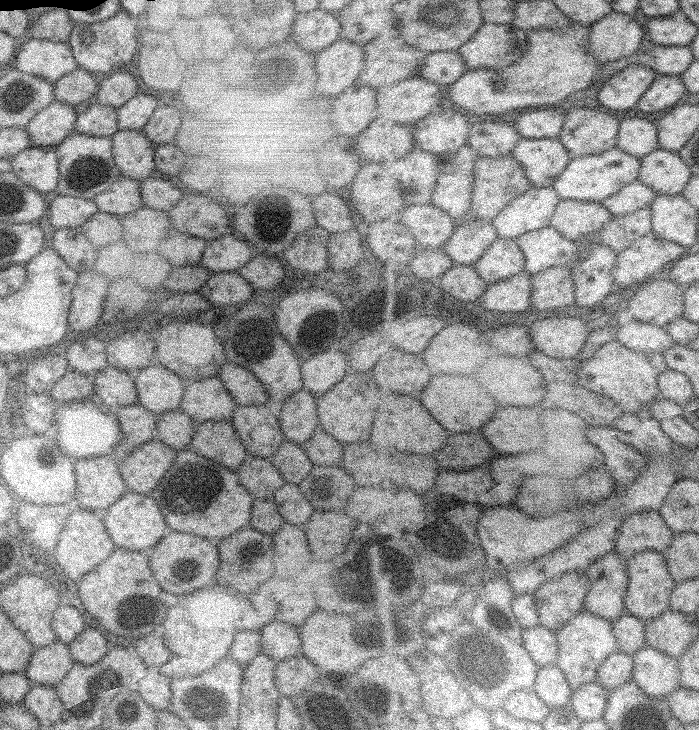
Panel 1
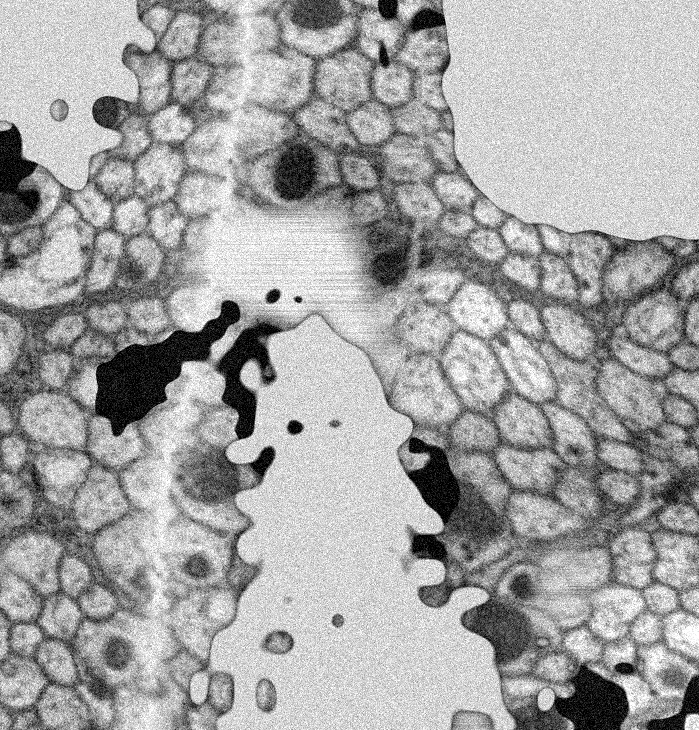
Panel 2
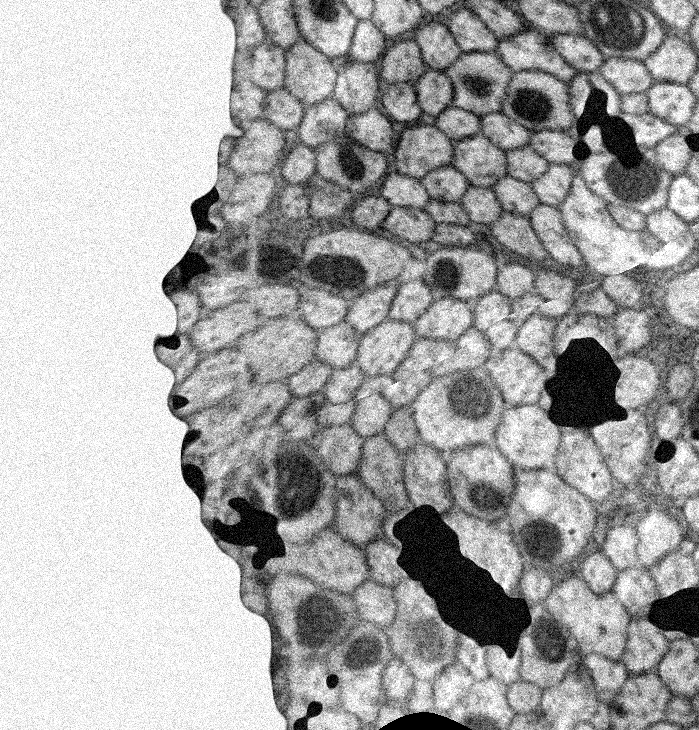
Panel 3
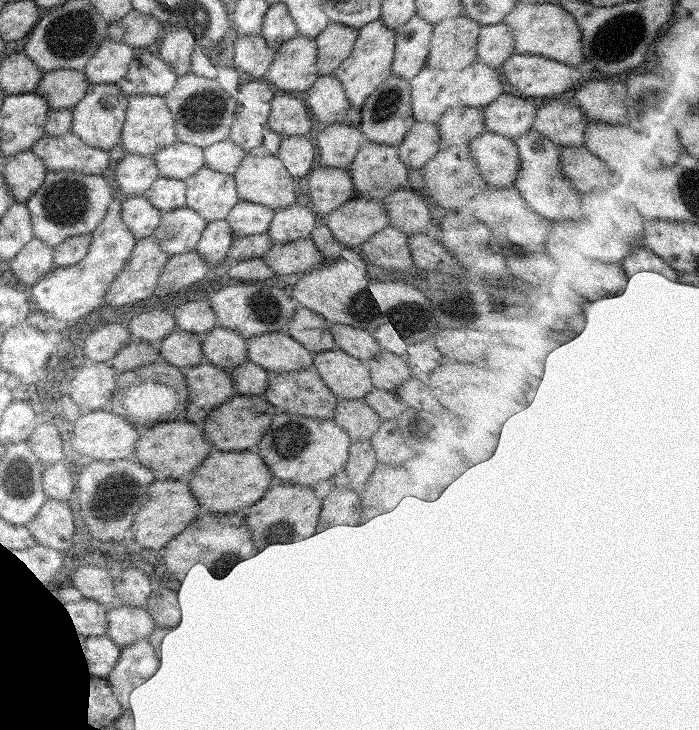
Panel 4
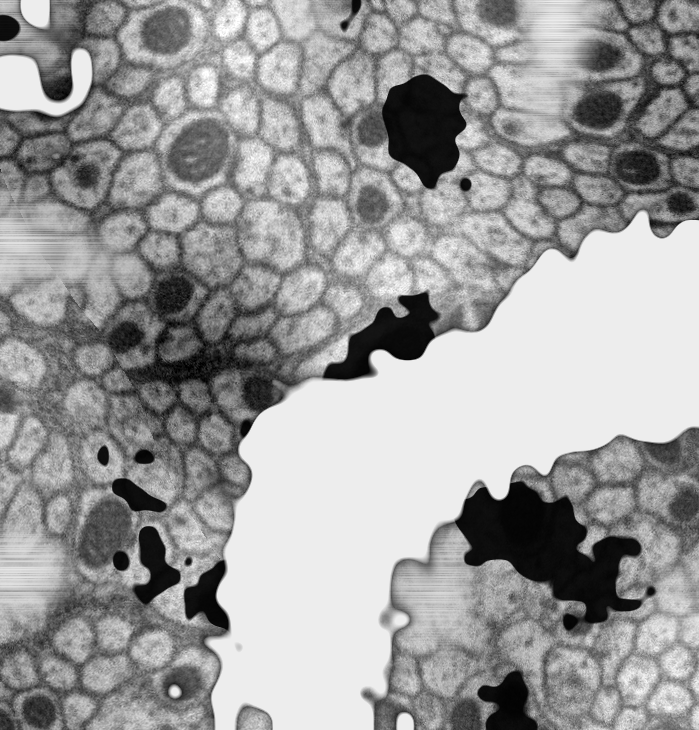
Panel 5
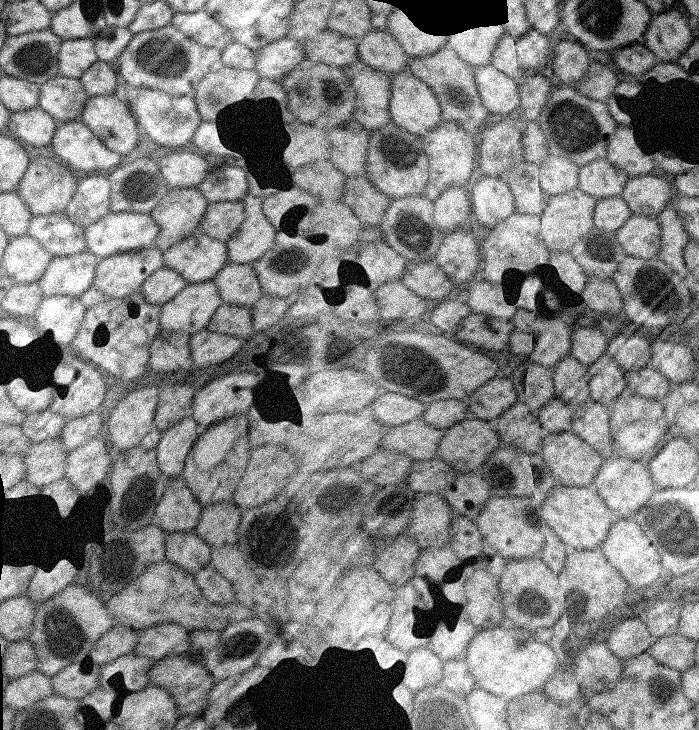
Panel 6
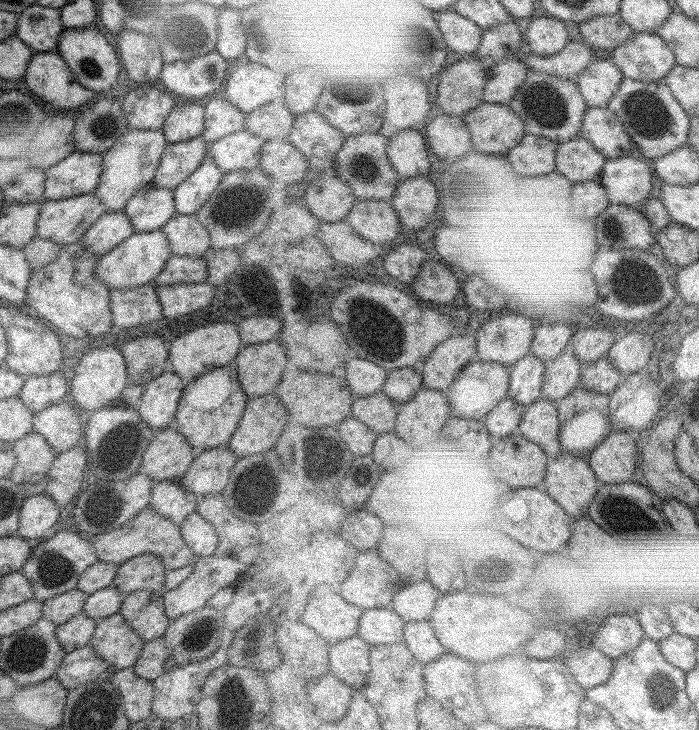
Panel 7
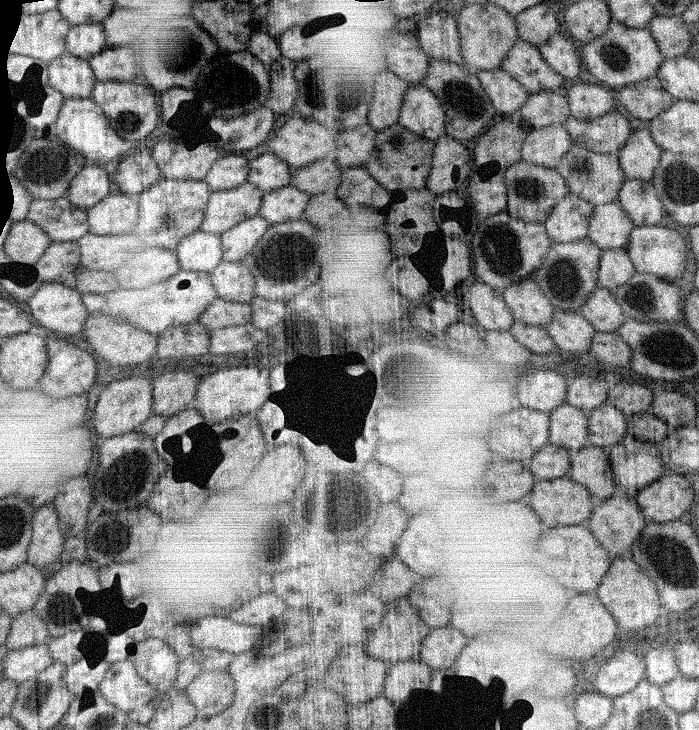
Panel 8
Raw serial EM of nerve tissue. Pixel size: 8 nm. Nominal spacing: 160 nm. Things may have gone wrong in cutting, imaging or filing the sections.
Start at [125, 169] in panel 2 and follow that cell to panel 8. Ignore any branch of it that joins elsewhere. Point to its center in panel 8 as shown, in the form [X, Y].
[617, 268]

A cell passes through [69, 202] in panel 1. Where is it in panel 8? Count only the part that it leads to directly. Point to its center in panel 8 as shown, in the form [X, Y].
[658, 252]

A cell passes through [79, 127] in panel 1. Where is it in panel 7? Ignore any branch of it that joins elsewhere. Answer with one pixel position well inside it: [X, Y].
[601, 83]

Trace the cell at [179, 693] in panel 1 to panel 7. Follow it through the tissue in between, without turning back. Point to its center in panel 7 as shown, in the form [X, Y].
[452, 681]

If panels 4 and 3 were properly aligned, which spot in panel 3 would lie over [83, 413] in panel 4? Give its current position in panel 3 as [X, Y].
[642, 360]

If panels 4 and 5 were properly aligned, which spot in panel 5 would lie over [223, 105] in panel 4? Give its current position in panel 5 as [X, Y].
[221, 139]

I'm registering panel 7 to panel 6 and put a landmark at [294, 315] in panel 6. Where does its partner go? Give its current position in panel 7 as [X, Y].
[251, 258]

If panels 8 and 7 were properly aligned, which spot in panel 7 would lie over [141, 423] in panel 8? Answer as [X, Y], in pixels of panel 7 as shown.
[119, 401]

